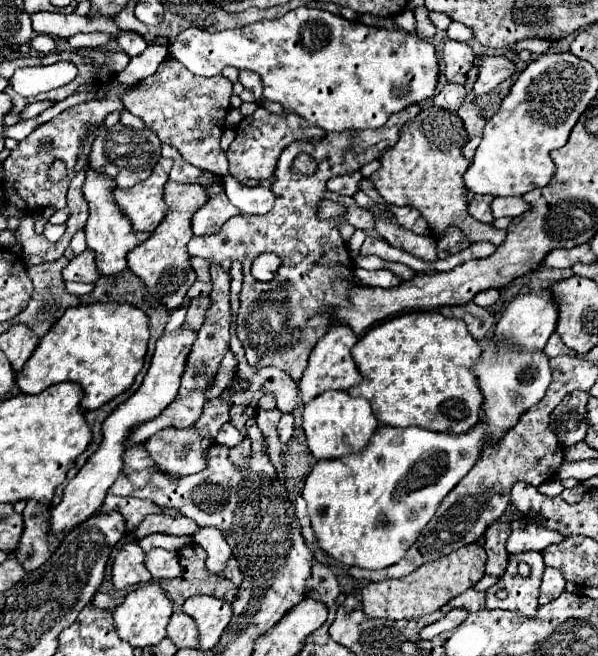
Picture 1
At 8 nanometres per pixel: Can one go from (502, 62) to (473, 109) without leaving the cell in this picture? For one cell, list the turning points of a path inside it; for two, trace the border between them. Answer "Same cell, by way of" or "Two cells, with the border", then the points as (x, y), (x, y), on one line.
Two cells, with the border (475, 67), (479, 69), (479, 75), (477, 75), (477, 82), (474, 84), (473, 89), (479, 96), (489, 93), (506, 79), (515, 78)

